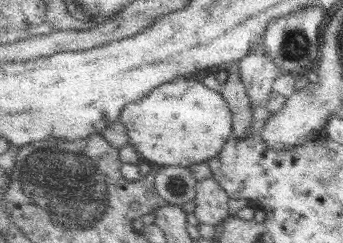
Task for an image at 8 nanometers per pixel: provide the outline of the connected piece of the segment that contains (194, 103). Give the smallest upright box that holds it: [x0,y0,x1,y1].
[122,76,234,167]

